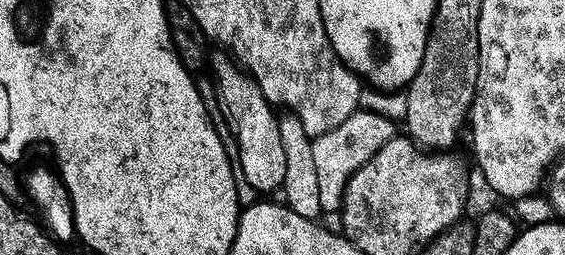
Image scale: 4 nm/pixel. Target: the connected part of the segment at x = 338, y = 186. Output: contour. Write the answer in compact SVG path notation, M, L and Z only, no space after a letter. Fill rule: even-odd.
M358 109L345 122L332 131L325 132L312 140L313 163L316 164L317 181L323 212L329 214L342 208L344 189L348 180L369 161L381 147L396 136L394 120L379 113Z

